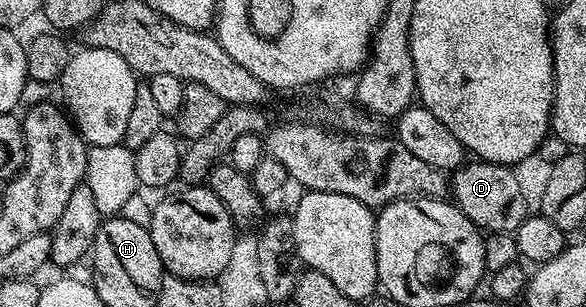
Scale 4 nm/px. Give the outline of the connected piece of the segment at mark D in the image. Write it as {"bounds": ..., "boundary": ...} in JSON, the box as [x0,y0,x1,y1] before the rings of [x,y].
{"bounds":[451,159,531,234],"boundary":[[[469,159],[452,170],[451,197],[463,215],[467,215],[467,219],[471,219],[471,223],[475,223],[486,234],[516,234],[517,228],[531,213],[531,207],[523,199],[512,168],[490,161]]]}

